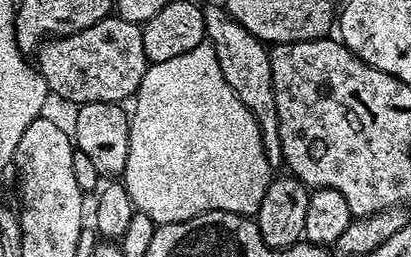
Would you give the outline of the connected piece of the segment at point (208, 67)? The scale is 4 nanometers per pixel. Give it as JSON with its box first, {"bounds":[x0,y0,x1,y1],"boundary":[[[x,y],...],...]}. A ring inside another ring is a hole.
{"bounds":[120,41,272,225],"boundary":[[[203,41],[200,45],[196,45],[196,49],[188,49],[188,53],[180,53],[180,57],[171,57],[168,61],[149,64],[138,90],[132,96],[133,103],[134,111],[132,107],[129,112],[128,165],[122,170],[120,179],[126,184],[128,197],[132,197],[135,211],[144,213],[156,225],[188,221],[201,211],[227,211],[247,217],[257,216],[260,201],[264,201],[264,193],[272,178],[272,168],[270,162],[266,160],[266,150],[262,144],[262,134],[258,128],[258,122],[252,117],[252,113],[248,113],[248,109],[240,101],[240,97],[236,97],[236,93],[232,93],[228,81],[224,81],[224,73],[220,73],[220,61],[216,61],[216,49],[212,49],[210,43]]]}

